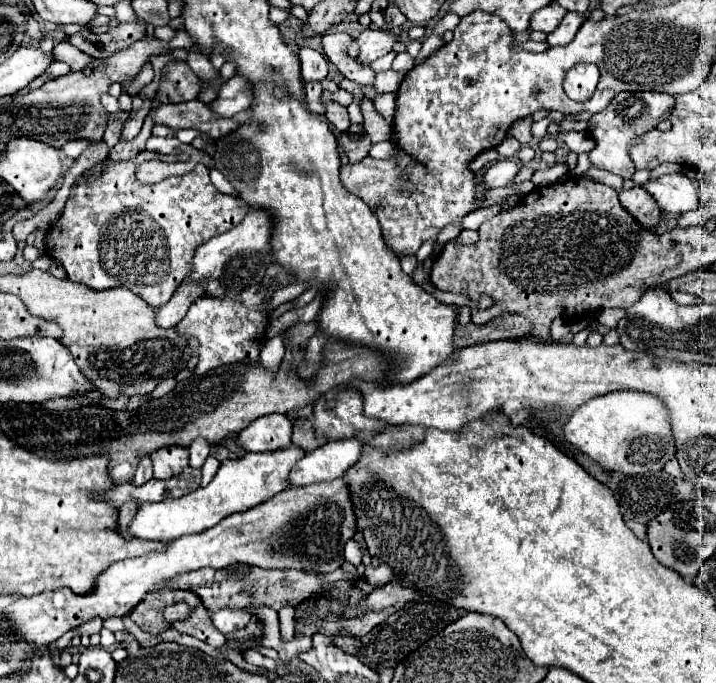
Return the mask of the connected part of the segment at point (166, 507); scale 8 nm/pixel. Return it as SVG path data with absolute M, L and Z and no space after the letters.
M298 445L282 447L282 451L266 451L266 453L246 453L240 459L224 461L210 481L208 487L200 487L194 493L188 493L180 499L166 499L160 503L146 503L138 507L138 513L130 525L130 535L150 541L174 541L182 535L202 533L214 525L218 525L226 515L234 515L238 511L248 511L266 499L272 499L280 491L288 489L290 479L288 473L296 465L296 461L306 455L306 451Z

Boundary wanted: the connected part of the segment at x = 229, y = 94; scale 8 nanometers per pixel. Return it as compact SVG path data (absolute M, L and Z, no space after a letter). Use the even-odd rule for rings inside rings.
M232 77L220 87L218 99L210 103L210 109L220 117L234 117L240 111L246 111L250 107L250 83L242 77Z

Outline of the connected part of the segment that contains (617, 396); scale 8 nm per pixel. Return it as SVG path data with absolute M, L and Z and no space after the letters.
M616 391L610 395L602 395L598 399L590 399L588 403L580 405L570 417L570 421L564 425L564 437L572 445L576 445L582 453L586 453L590 459L600 463L604 469L622 471L628 475L660 471L670 459L676 457L676 445L670 431L666 405L662 403L662 399L646 395L644 391Z

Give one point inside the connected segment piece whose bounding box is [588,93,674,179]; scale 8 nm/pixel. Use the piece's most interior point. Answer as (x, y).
(629, 115)

